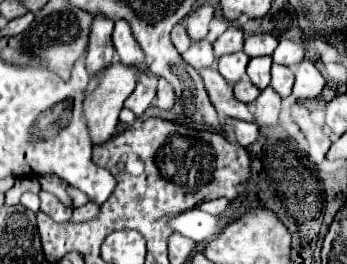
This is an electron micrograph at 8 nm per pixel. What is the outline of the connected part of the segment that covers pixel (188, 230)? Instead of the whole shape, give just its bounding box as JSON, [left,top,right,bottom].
[171,208,221,244]

